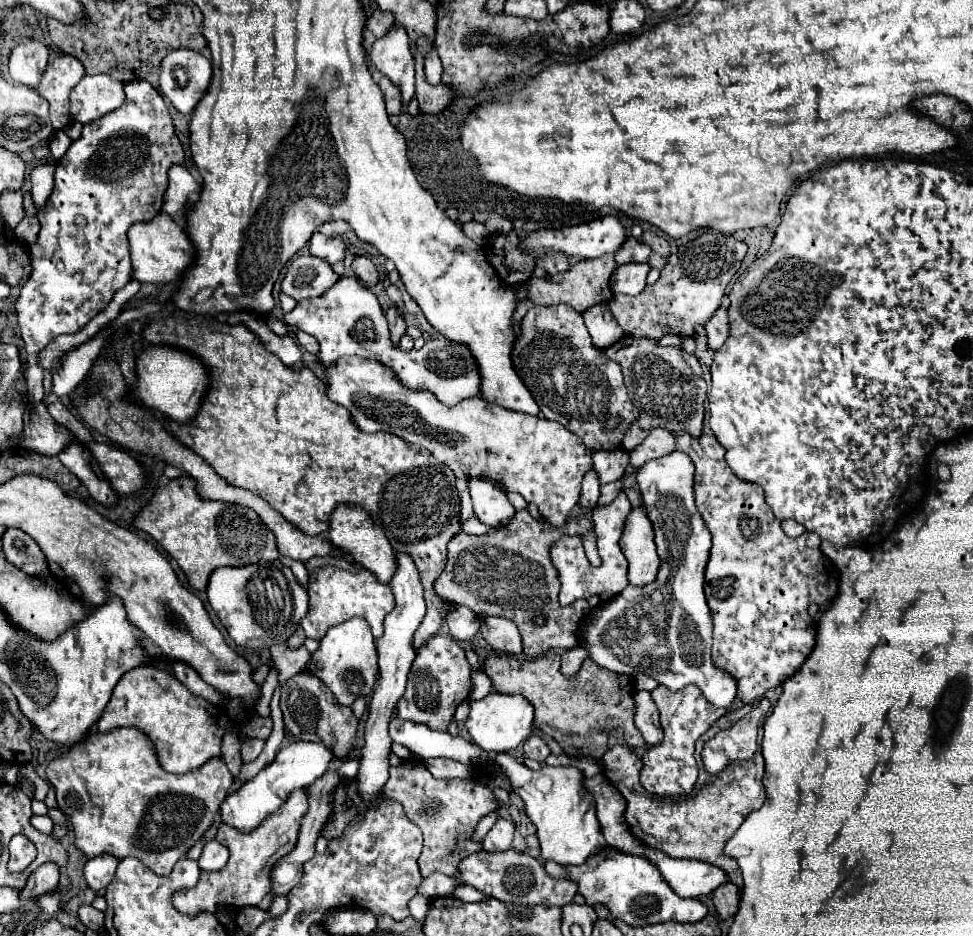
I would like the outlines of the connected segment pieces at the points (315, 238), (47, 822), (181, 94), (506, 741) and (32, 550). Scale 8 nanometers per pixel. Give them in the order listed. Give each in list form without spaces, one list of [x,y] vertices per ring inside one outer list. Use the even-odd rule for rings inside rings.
[[[315,232],[309,240],[309,250],[313,256],[327,260],[329,264],[335,264],[343,260],[345,256],[345,242],[341,238],[327,238],[319,232]]]
[[[33,816],[31,818],[31,824],[39,830],[39,832],[45,832],[45,834],[53,834],[53,820],[49,816]]]
[[[175,48],[161,62],[159,86],[181,114],[191,114],[211,80],[211,60],[187,48]]]
[[[489,694],[483,700],[471,702],[469,718],[465,720],[465,730],[471,740],[489,752],[507,752],[517,748],[531,734],[533,726],[533,706],[523,696],[509,694]]]
[[[19,528],[5,530],[1,538],[1,550],[5,552],[5,558],[9,558],[9,564],[17,566],[29,576],[37,576],[43,570],[47,570],[47,560],[41,548],[29,534],[25,534]]]

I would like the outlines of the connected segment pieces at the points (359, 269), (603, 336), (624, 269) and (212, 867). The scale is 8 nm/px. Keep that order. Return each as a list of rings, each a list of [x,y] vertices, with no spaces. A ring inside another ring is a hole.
[[[357,256],[353,260],[353,272],[367,286],[375,286],[379,282],[379,272],[377,272],[375,264],[365,256]]]
[[[597,304],[589,310],[585,310],[583,320],[585,320],[585,326],[597,348],[605,350],[623,338],[621,326],[613,320],[613,314],[607,304]]]
[[[623,264],[611,276],[611,288],[615,294],[637,296],[645,288],[645,278],[649,274],[649,264]]]
[[[209,840],[203,846],[203,854],[199,858],[199,868],[207,870],[207,872],[217,872],[221,870],[229,860],[229,850],[219,844],[217,840]]]

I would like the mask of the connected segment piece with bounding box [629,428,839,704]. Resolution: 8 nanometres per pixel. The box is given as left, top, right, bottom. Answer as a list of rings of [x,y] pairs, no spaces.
[[[651,428],[649,436],[633,452],[629,452],[629,462],[639,468],[651,458],[661,458],[675,450],[689,454],[695,464],[695,506],[713,536],[705,570],[705,596],[713,618],[713,662],[717,668],[737,678],[737,696],[749,704],[759,700],[769,688],[781,686],[807,660],[817,638],[817,624],[809,616],[807,608],[809,604],[823,606],[835,600],[839,590],[839,572],[819,550],[821,538],[817,534],[805,532],[799,538],[789,538],[783,532],[781,522],[773,516],[765,502],[763,490],[753,482],[739,480],[731,472],[725,462],[725,448],[715,440],[715,436],[703,434],[693,438],[689,432],[665,432],[663,428]]]

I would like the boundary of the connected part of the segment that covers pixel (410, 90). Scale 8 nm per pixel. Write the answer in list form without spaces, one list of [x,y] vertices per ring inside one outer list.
[[[393,24],[389,34],[375,40],[369,52],[369,60],[379,72],[383,72],[395,86],[401,88],[403,106],[407,106],[407,102],[415,94],[413,54],[407,32],[403,28],[397,28],[397,24]]]

